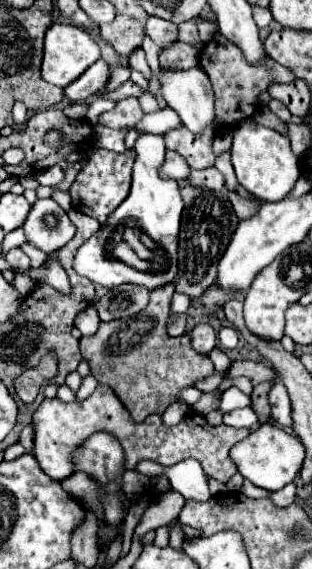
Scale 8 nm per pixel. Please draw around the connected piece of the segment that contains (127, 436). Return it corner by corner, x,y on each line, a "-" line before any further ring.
97,385
97,389
83,401
83,403
63,403
59,401
57,397
55,399
43,399
43,403
39,405
39,409
35,411
33,415
33,421
31,425
35,427
35,459
37,463
41,465
41,469
55,481
63,481
67,479
69,475
75,473
75,465
73,465
73,453
79,445
85,443
85,439
89,439
93,433
97,431
105,431
113,437
119,439
123,451
125,451
125,469
135,469
135,465
141,461
141,459
151,459
155,463
161,463
161,465
175,465
187,457
193,457
201,463
203,471
207,477
211,479
217,479
221,483
227,483
235,473
237,473
237,467
233,463
233,459
229,457
229,449
237,443
237,441
243,441
251,429
235,429
235,427
227,427
227,425
209,425
207,419
203,415
185,415
181,423
173,425
173,427
165,427
163,421
161,421
161,415
149,415
141,425
135,423
129,415
129,411
121,405
121,401
115,397
115,393
107,387
107,385

